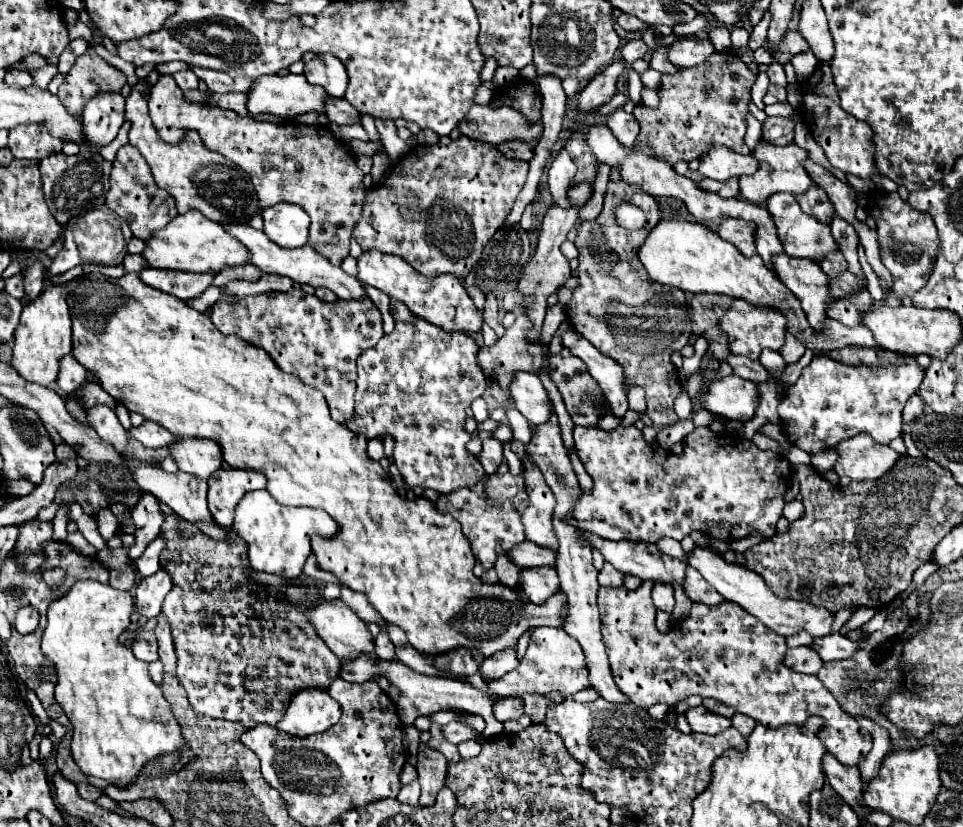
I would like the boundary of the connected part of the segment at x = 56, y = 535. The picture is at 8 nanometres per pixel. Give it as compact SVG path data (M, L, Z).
M63 504L58 509L54 519L51 521L53 526L52 540L58 542L65 542L68 536L68 504Z

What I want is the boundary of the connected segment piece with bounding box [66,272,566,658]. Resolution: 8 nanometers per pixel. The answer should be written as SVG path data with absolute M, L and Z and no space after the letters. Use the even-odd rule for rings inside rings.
M92 272L92 274L80 276L76 280L70 280L66 286L68 286L68 306L70 306L70 314L72 314L72 330L74 330L74 350L72 352L74 352L74 358L86 370L90 370L94 374L96 382L110 396L114 396L118 402L122 402L130 412L138 412L146 420L158 422L160 426L170 430L176 438L210 438L210 440L218 442L220 448L222 448L224 460L232 468L262 472L268 478L268 492L280 504L284 504L284 506L310 506L310 508L322 508L322 510L326 510L338 522L340 530L330 540L320 536L312 536L311 546L314 554L316 554L316 560L320 564L320 568L332 572L340 580L342 586L346 586L346 588L350 588L354 592L366 594L368 602L376 608L376 612L386 622L392 622L392 624L400 626L406 632L410 644L420 654L438 656L438 654L444 654L444 652L450 652L450 650L456 650L456 648L468 648L472 652L484 654L484 658L490 658L496 652L514 648L518 644L518 638L526 630L532 630L536 626L556 626L556 628L562 628L564 622L560 620L560 612L562 612L562 606L566 602L564 594L554 594L548 602L538 606L538 604L526 602L516 590L510 590L510 588L506 588L502 584L490 586L490 584L484 584L480 578L476 578L474 572L472 572L472 568L474 568L474 554L470 552L470 544L468 544L466 536L460 530L460 522L454 520L448 514L440 514L434 508L434 504L430 500L426 500L426 498L414 498L414 500L408 498L408 500L404 500L400 494L396 494L392 490L390 478L386 476L382 466L368 456L368 452L366 452L368 440L362 434L352 434L344 424L334 422L330 418L330 412L328 412L328 406L326 406L326 398L318 390L314 390L310 386L304 386L300 382L300 378L282 372L272 362L272 358L268 358L266 350L260 350L260 348L256 348L256 346L252 346L252 344L248 344L248 342L244 342L244 340L240 340L236 336L224 336L224 334L220 334L220 330L216 330L216 326L212 326L212 320L206 314L200 314L194 308L190 308L186 302L180 302L178 298L172 298L170 294L164 294L164 292L160 292L160 290L140 282L138 274L124 274L122 278L112 280L112 278L102 276L100 272ZM490 640L498 640L498 648L482 648L484 642L490 642Z

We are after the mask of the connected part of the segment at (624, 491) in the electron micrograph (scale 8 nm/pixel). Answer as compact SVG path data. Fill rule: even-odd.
M575 426L573 431L573 438L577 454L580 454L580 460L582 464L586 464L586 472L592 476L594 480L594 486L592 486L592 492L582 492L578 502L574 504L572 508L572 514L570 518L566 518L568 522L572 522L572 526L576 526L578 530L582 532L592 532L596 536L602 536L606 540L642 540L642 542L658 542L660 538L668 536L668 538L674 538L674 540L682 540L684 536L690 536L694 530L706 534L708 538L712 540L722 540L722 542L734 542L734 540L742 540L742 538L748 538L752 534L760 534L764 540L772 538L776 534L776 522L778 518L782 516L782 508L784 508L784 494L786 494L786 488L788 488L788 482L790 482L790 476L792 476L792 466L786 458L782 458L780 454L774 454L774 452L764 452L760 450L758 446L754 446L750 440L746 438L738 438L738 436L730 436L730 434L714 434L710 428L696 428L692 434L688 434L684 438L684 450L682 454L672 454L670 450L662 448L658 442L646 442L642 432L636 428L636 426L628 426L628 428L614 428L610 432L604 432L600 428L594 428L594 426Z

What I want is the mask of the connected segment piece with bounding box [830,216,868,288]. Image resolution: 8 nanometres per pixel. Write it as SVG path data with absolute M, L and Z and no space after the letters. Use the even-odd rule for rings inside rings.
M836 216L832 220L830 228L832 228L832 238L836 238L836 244L840 244L840 252L848 262L848 270L852 274L858 274L860 282L864 282L864 288L866 288L868 280L866 280L864 270L862 270L862 266L858 262L858 234L856 234L854 226L848 224L844 218Z

